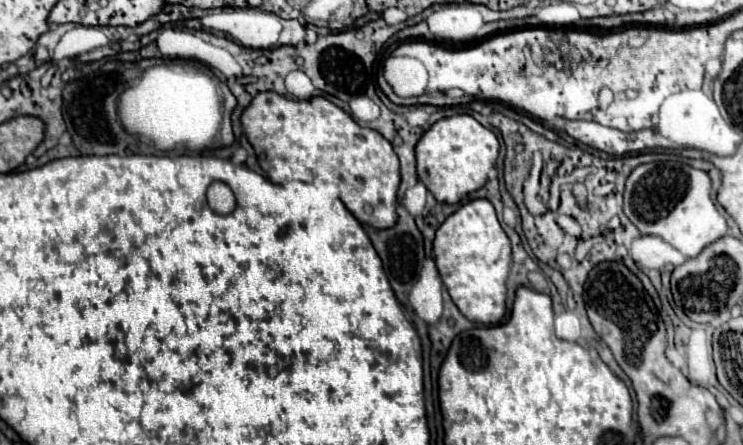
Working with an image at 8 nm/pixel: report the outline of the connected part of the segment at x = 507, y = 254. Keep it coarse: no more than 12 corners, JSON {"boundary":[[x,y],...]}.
{"boundary":[[489,200],[435,232],[435,264],[459,312],[505,314],[511,244]]}

